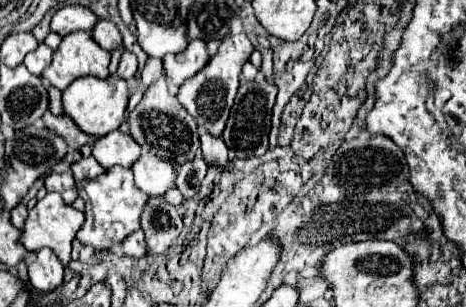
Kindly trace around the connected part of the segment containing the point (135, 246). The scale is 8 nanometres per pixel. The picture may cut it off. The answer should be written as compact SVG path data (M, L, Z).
M138 229L134 231L134 235L126 237L126 243L120 243L122 251L130 257L142 257L146 255L146 241L144 241L144 231Z

